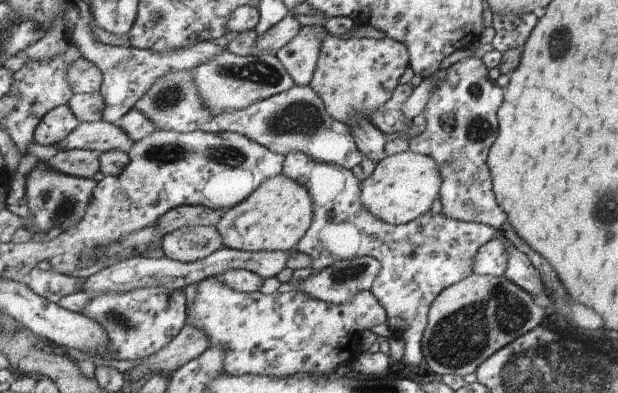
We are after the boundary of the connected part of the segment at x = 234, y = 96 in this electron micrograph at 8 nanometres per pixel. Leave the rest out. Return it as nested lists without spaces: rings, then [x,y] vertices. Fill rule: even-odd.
[[[226,49],[212,61],[192,70],[192,77],[200,88],[204,105],[210,107],[214,115],[222,115],[226,111],[248,109],[254,103],[266,101],[296,85],[294,77],[284,67],[283,60],[273,52],[265,52],[256,56],[236,56]]]

